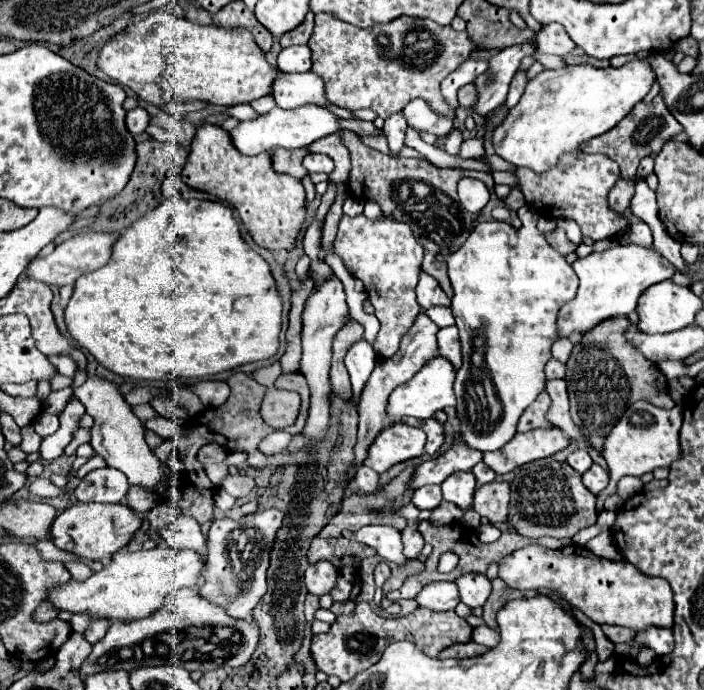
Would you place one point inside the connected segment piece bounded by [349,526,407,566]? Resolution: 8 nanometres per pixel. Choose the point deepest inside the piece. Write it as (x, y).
(387, 541)

